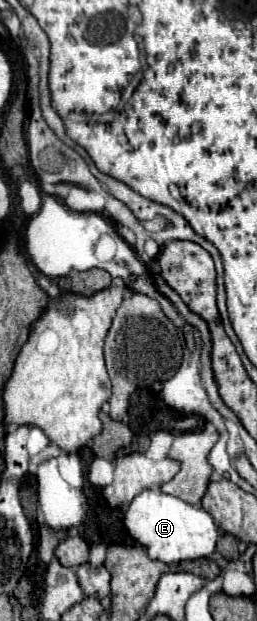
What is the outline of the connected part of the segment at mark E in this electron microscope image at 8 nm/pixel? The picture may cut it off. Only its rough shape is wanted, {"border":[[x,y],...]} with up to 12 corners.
{"border":[[143,490],[125,528],[165,564],[211,556],[203,508]]}

